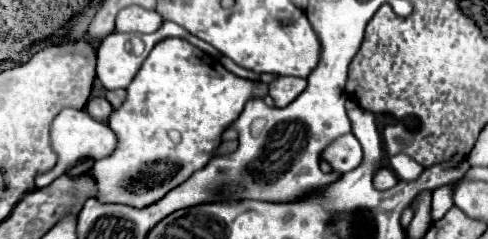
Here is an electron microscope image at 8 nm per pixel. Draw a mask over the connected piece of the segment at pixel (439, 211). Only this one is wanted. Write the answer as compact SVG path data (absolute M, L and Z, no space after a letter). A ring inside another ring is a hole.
M443 186L443 188L437 188L433 192L433 202L431 202L431 220L441 220L445 216L445 212L449 212L449 208L453 206L453 200L451 200L451 186Z

